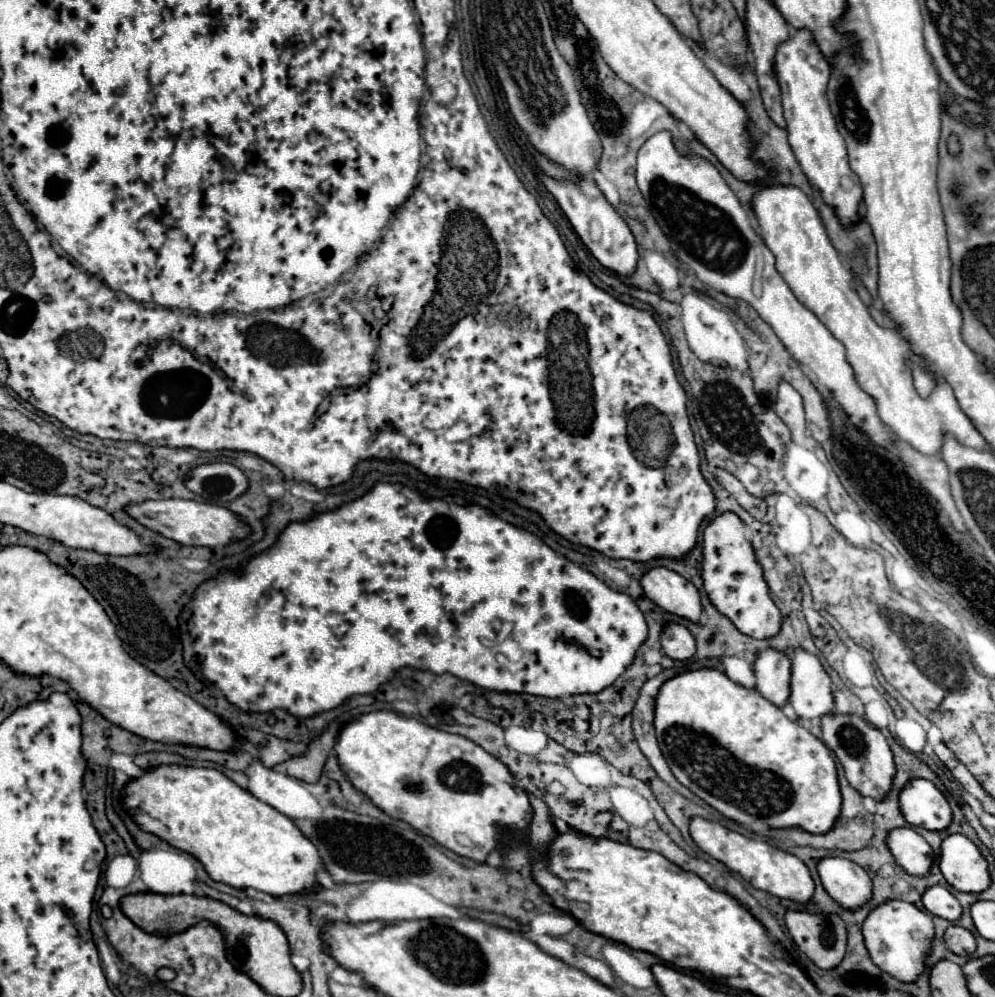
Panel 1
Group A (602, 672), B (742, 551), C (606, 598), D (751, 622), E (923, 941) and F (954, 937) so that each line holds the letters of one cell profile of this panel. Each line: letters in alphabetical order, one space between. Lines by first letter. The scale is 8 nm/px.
A C
B D
E
F

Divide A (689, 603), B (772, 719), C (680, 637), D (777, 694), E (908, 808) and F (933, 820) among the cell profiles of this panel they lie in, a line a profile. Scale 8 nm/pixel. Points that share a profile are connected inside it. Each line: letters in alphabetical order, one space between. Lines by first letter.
A
B
C
D
E F

